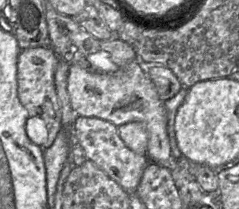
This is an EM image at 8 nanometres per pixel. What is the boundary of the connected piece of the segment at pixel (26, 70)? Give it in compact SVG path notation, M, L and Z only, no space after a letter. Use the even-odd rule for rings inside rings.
M49 45L24 49L21 50L18 55L18 98L28 111L29 117L40 117L45 122L48 136L45 143L41 146L43 149L46 149L53 144L57 134L62 129L61 107L54 83L54 74L58 60L59 57Z

